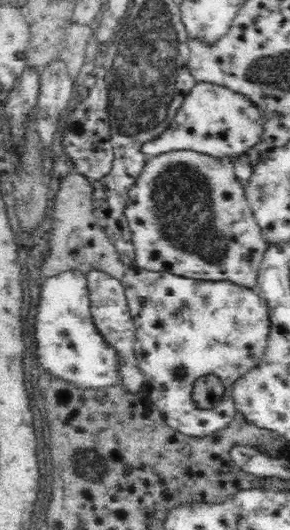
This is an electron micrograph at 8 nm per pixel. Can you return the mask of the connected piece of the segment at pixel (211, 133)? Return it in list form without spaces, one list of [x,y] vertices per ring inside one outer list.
[[[195,81],[164,132],[147,140],[141,150],[147,158],[172,150],[194,150],[216,158],[239,158],[264,139],[266,120],[264,109],[244,93],[230,90],[226,85]]]

